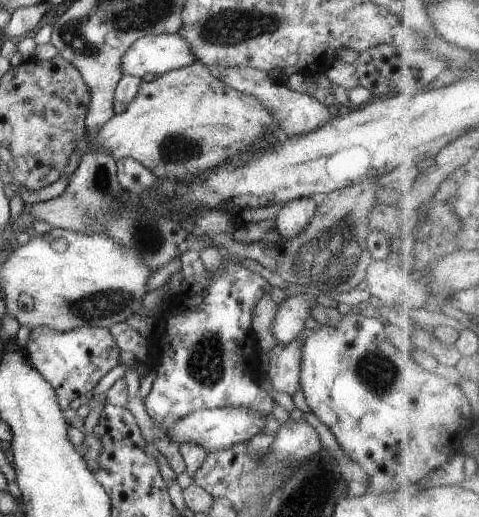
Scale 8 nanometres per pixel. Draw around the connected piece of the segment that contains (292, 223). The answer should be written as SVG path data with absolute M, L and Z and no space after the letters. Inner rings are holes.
M314 195L313 197L294 199L287 202L274 220L276 223L275 228L277 228L280 235L284 238L290 238L290 236L296 236L304 230L307 224L310 224L320 199L320 196Z

